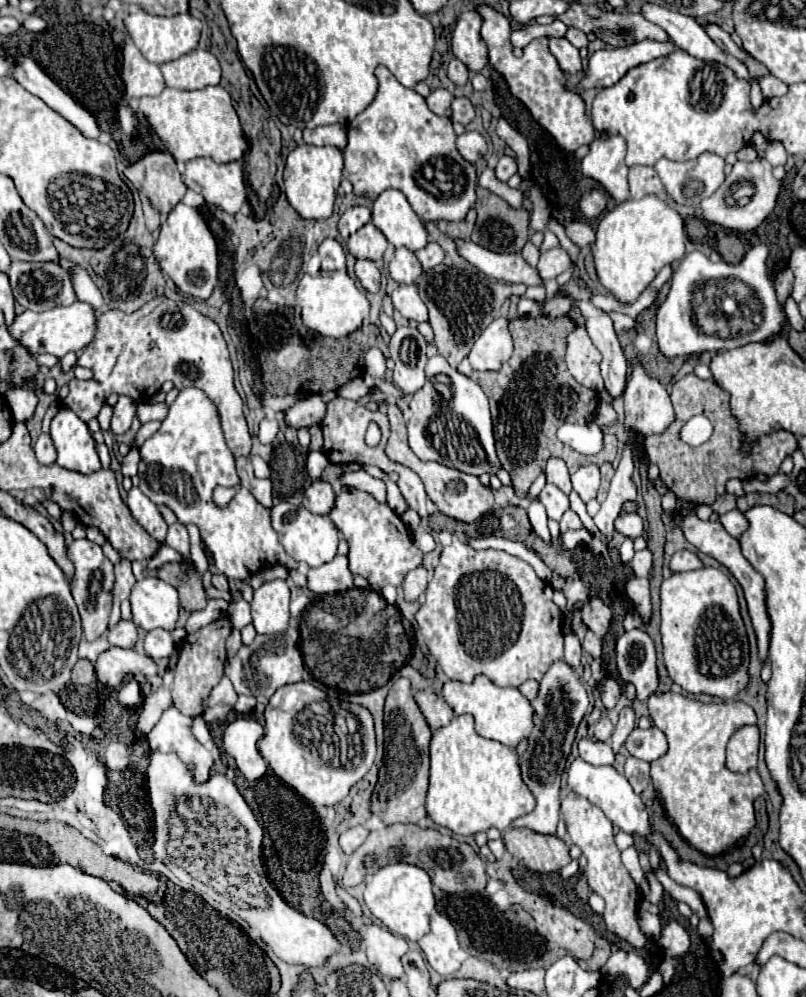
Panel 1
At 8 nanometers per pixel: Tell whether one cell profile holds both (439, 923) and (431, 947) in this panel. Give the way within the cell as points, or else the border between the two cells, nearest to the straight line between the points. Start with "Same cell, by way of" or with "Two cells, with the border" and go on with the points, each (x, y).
Same cell, by way of (434, 943)

